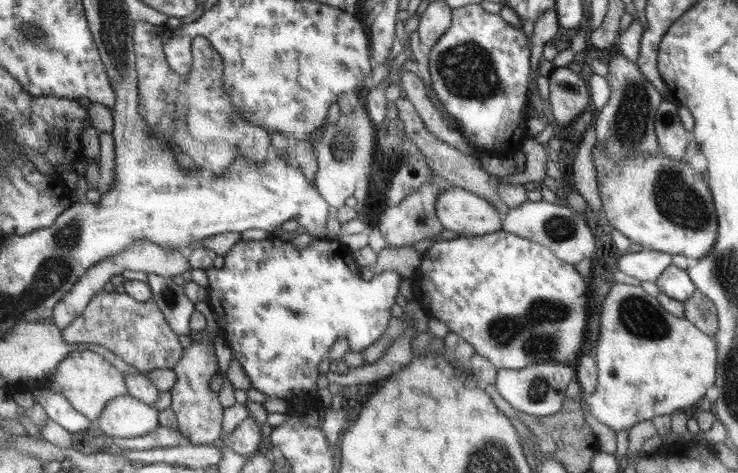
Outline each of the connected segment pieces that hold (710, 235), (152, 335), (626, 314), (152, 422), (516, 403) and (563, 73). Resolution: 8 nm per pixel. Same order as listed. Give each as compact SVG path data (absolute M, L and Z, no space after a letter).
M594 144L591 155L596 169L601 208L610 226L614 226L632 242L666 254L683 254L692 262L705 257L717 240L717 209L709 184L702 182L692 165L657 153L632 153L621 161L613 161L602 145Z
M104 289L92 297L84 312L63 328L61 334L72 345L104 346L140 373L171 369L184 356L184 349L178 341L179 334L169 325L157 303L138 302L129 294L107 292Z
M612 283L612 288L608 292L604 302L602 302L602 312L600 314L600 333L596 344L596 356L594 356L597 366L597 385L592 395L582 394L581 402L588 406L588 412L598 419L598 422L606 424L608 428L612 428L614 432L628 432L632 426L643 422L644 420L652 420L656 416L670 416L676 411L696 405L705 398L706 390L716 385L717 380L717 343L716 340L701 331L693 322L685 317L680 318L667 311L665 307L658 302L657 297L650 296L642 286L635 286L624 283Z
M126 394L110 400L96 423L108 438L136 438L160 426L158 413L148 403Z
M546 361L520 370L499 369L494 386L502 399L516 411L532 416L550 416L560 412L565 403L566 386L576 380L577 372L566 363Z
M576 65L552 69L547 77L553 119L570 130L570 125L573 126L574 121L590 104L588 85L578 75Z

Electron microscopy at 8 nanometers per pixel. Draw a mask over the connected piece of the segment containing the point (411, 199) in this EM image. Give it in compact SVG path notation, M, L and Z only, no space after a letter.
M436 174L424 186L416 192L409 194L403 202L394 208L388 208L380 220L380 232L386 238L386 247L412 247L415 242L424 239L432 239L444 232L444 227L436 216L436 198L443 189L434 184Z

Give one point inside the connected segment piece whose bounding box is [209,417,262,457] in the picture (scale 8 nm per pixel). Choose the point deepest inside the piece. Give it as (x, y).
(244, 439)

